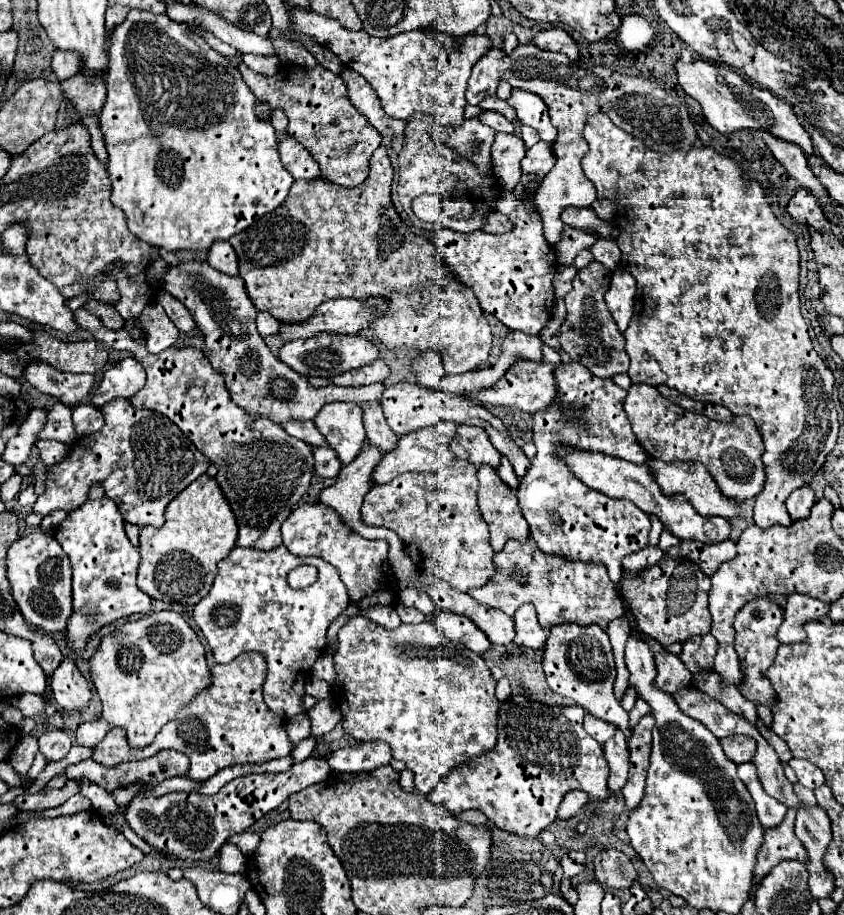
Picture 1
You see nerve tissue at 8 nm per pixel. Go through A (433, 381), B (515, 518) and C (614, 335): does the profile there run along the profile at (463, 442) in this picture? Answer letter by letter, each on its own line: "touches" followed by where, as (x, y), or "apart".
A: apart
B: touches (488, 465)
C: apart

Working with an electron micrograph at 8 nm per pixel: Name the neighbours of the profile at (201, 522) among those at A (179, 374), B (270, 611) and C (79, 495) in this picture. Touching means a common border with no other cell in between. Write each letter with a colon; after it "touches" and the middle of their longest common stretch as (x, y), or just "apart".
A: touches (230, 507)
B: touches (214, 576)
C: touches (170, 501)

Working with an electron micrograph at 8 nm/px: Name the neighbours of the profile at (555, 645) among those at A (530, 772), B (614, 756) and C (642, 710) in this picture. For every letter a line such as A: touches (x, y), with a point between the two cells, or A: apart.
A: touches (581, 707)
B: touches (622, 733)
C: touches (628, 721)

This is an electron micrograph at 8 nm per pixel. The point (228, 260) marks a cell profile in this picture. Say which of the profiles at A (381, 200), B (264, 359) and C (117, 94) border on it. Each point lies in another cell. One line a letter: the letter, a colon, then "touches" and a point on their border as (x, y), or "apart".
A: touches (236, 255)
B: touches (220, 271)
C: touches (217, 240)

